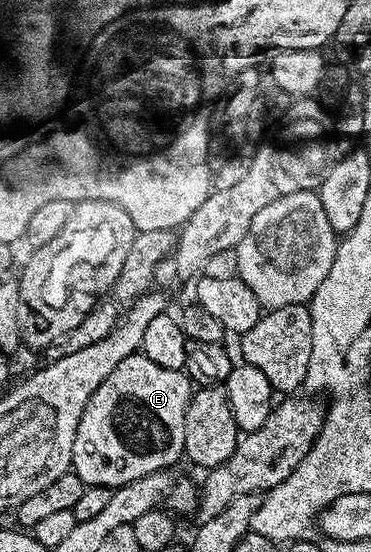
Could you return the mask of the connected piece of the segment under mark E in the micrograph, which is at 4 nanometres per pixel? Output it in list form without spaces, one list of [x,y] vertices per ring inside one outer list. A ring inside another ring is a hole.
[[[141,353],[125,357],[109,373],[109,377],[101,381],[85,405],[85,413],[77,425],[76,440],[73,441],[71,471],[81,477],[86,486],[118,489],[146,475],[174,468],[174,463],[184,458],[185,413],[192,394],[193,384],[186,370],[165,369]]]

